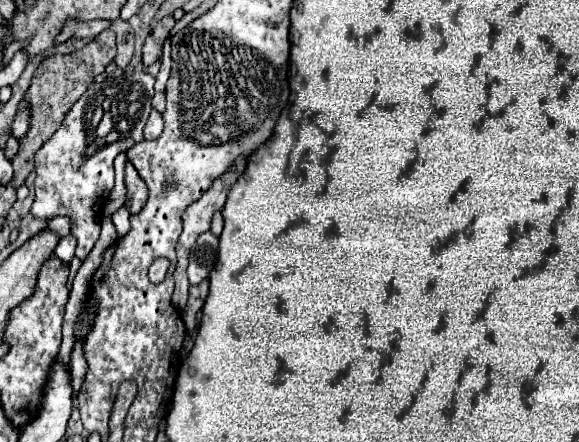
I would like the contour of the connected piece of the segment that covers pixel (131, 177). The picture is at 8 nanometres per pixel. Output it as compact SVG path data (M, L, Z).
M126 164L126 188L128 188L128 198L126 198L126 208L128 212L140 214L140 210L146 204L148 198L148 188L144 184L144 180L140 180L138 172L132 168L132 164Z

